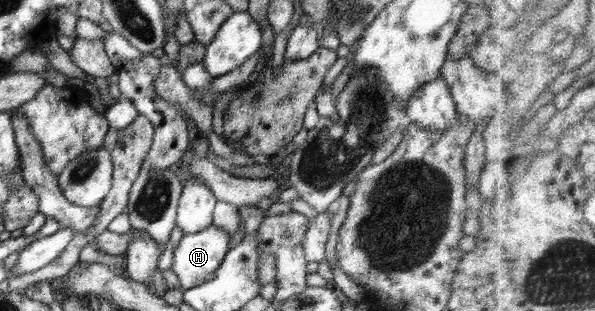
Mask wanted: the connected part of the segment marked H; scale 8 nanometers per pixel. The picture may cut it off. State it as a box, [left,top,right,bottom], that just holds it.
[172,223,230,290]

